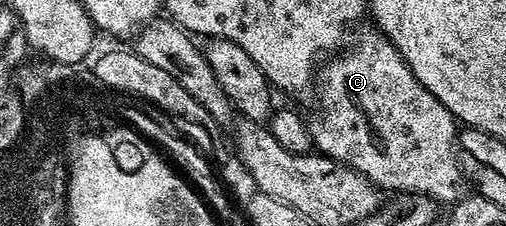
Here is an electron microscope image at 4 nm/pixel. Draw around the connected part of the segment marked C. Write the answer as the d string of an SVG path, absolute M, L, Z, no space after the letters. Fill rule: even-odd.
M377 30L371 32L362 32L358 37L345 49L346 56L343 54L334 54L329 57L321 65L320 71L316 76L316 92L318 88L318 117L313 121L309 121L308 127L310 136L314 139L314 148L319 153L328 158L332 158L336 162L340 162L344 166L348 166L352 170L356 170L364 178L368 178L378 187L379 190L385 190L390 194L417 194L420 196L428 196L431 200L439 205L453 206L463 199L462 184L464 185L464 173L462 165L458 163L458 152L456 145L458 142L459 125L456 123L454 115L440 102L440 98L436 98L423 84L418 81L416 74L412 74L412 70L404 62L404 58L396 50L396 46L392 46L392 42L383 36Z

